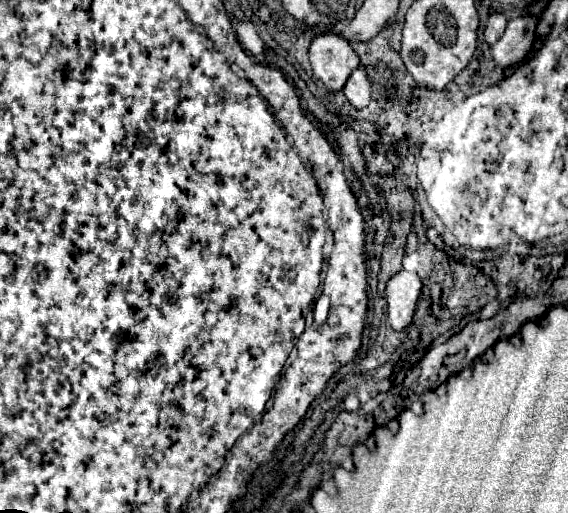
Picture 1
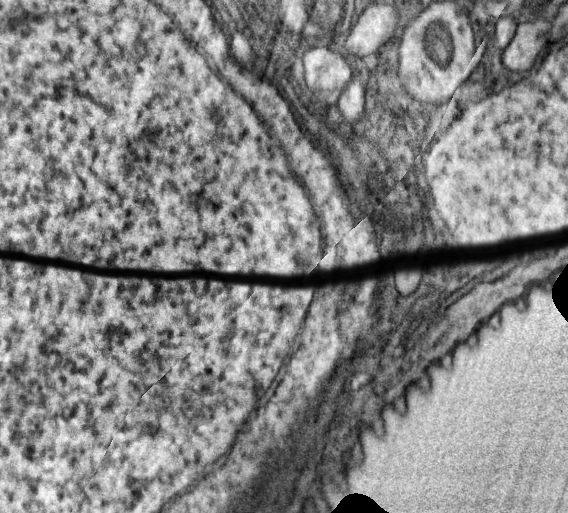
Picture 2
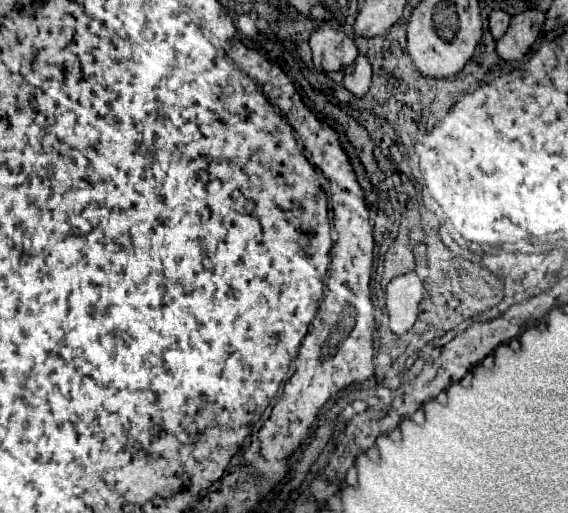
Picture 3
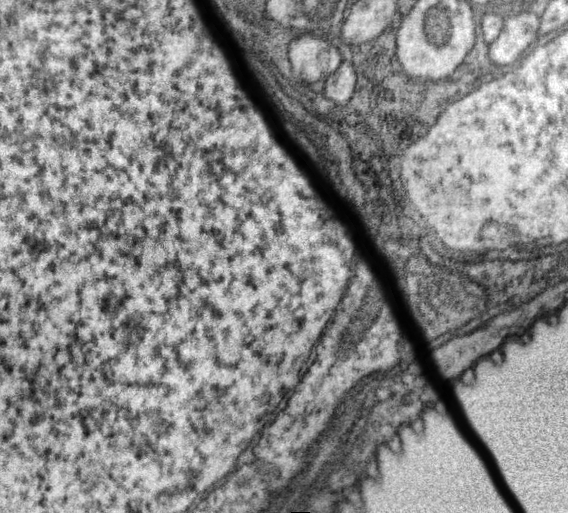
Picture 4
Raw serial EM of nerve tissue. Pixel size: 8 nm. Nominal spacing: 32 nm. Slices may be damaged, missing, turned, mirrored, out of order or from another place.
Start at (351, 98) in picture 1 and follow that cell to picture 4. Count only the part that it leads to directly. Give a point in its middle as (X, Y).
(340, 86)

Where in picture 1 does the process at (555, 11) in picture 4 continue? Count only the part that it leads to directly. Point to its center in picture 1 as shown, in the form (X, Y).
(560, 10)

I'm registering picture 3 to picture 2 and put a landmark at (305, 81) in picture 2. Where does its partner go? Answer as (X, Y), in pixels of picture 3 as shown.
(311, 63)

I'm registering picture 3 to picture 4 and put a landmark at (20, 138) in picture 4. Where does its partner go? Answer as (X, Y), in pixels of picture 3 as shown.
(9, 145)

